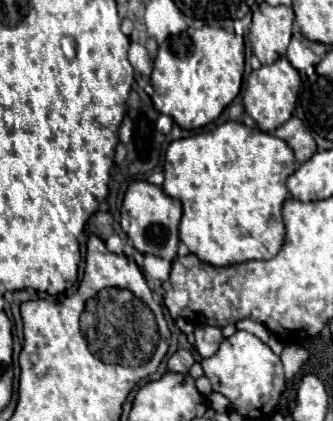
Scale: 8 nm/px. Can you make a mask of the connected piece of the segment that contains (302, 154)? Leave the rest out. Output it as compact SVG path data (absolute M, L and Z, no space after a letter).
M295 116L289 118L283 126L279 126L279 128L275 130L275 136L281 138L281 140L285 140L285 142L293 148L295 158L297 158L299 164L305 162L305 160L309 160L309 156L313 156L315 150L317 150L311 132L309 132L309 130L303 126L303 122L301 122L299 118L295 118Z

